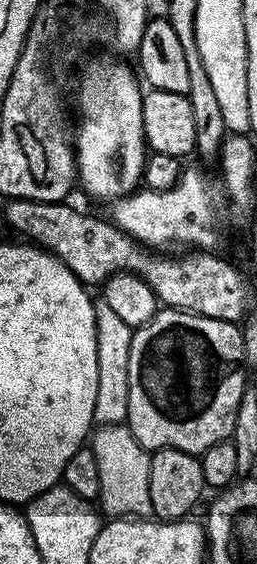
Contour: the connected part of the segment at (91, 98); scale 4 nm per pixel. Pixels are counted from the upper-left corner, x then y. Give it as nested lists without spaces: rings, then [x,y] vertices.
[[[120,61],[90,65],[81,75],[80,90],[76,93],[76,105],[80,108],[81,117],[80,130],[74,133],[78,185],[90,196],[107,203],[135,193],[144,176],[144,93],[134,69],[133,73],[130,66]]]

